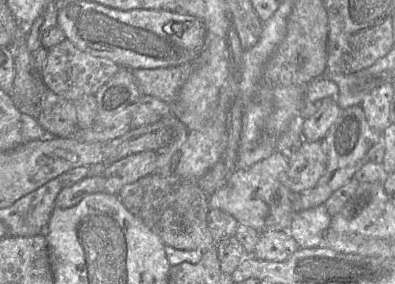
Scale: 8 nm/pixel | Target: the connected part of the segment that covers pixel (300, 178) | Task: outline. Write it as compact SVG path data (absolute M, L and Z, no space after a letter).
M303 141L298 152L288 160L289 169L280 176L291 193L300 194L314 188L323 176L327 153L323 141Z

